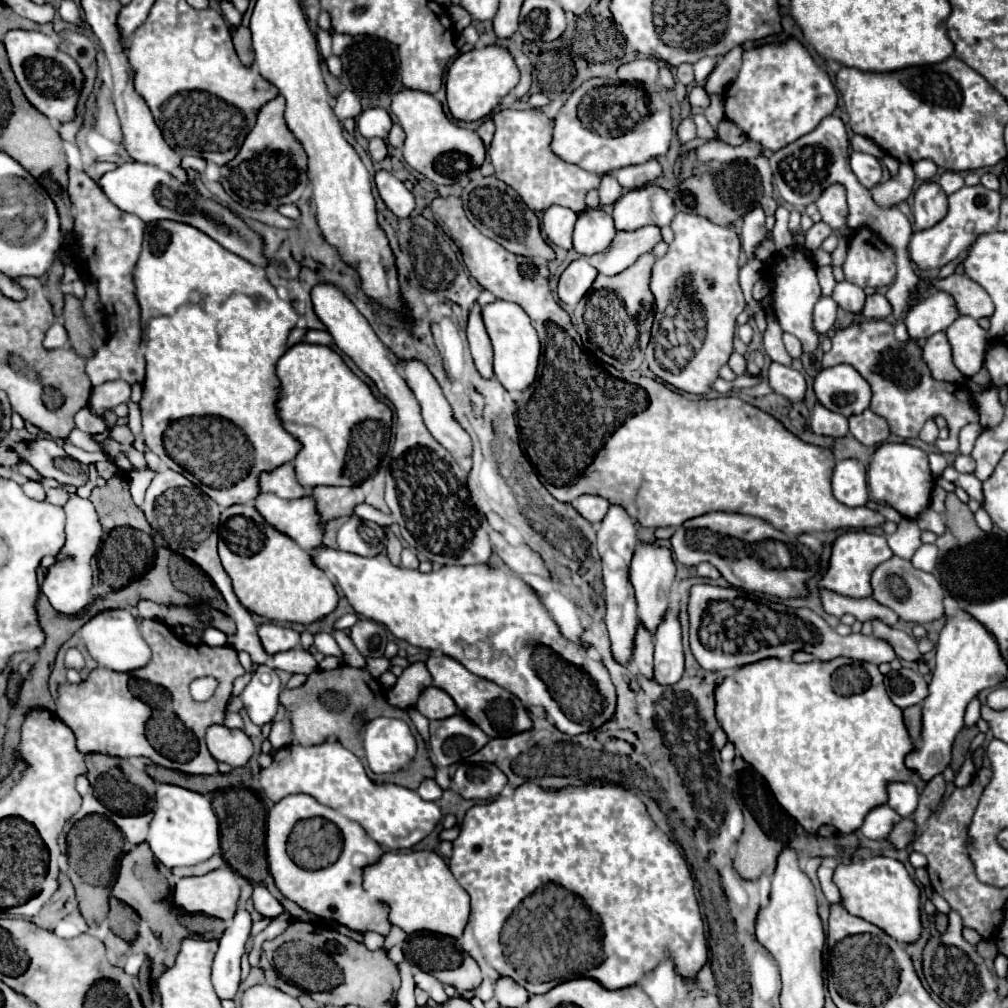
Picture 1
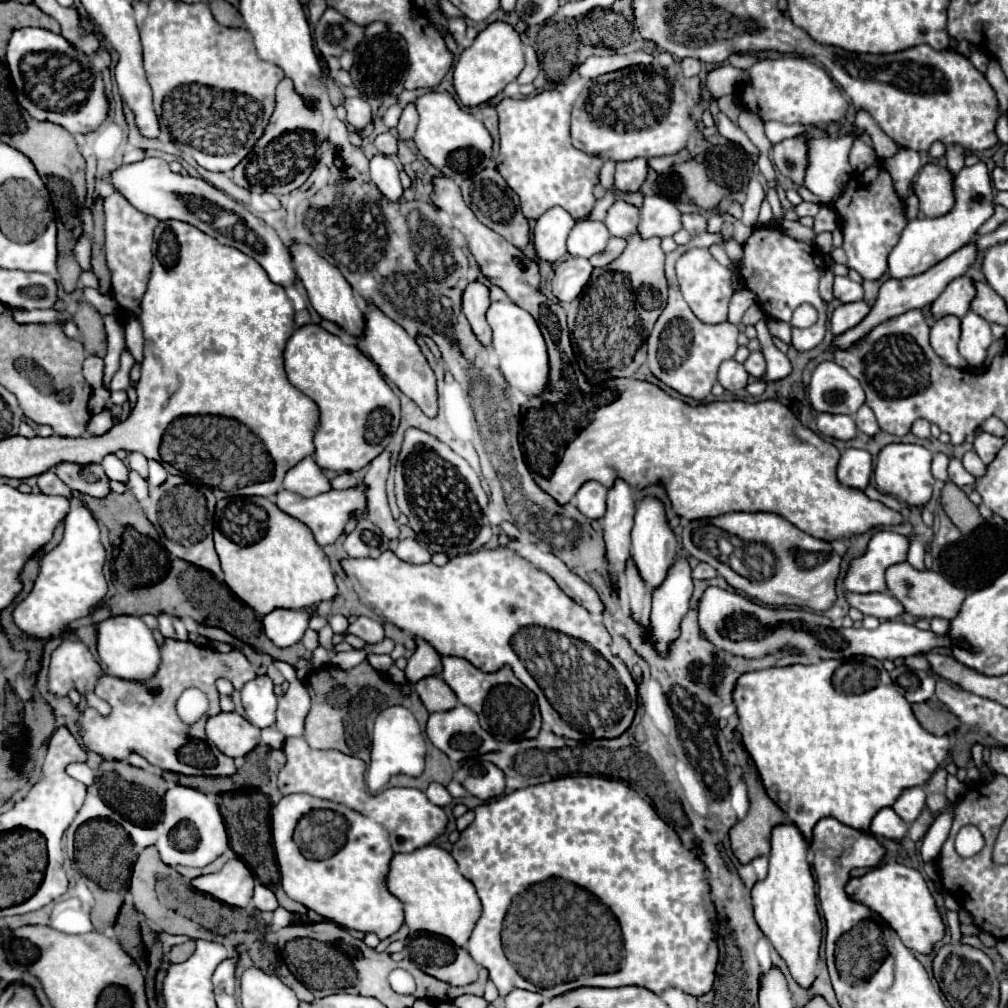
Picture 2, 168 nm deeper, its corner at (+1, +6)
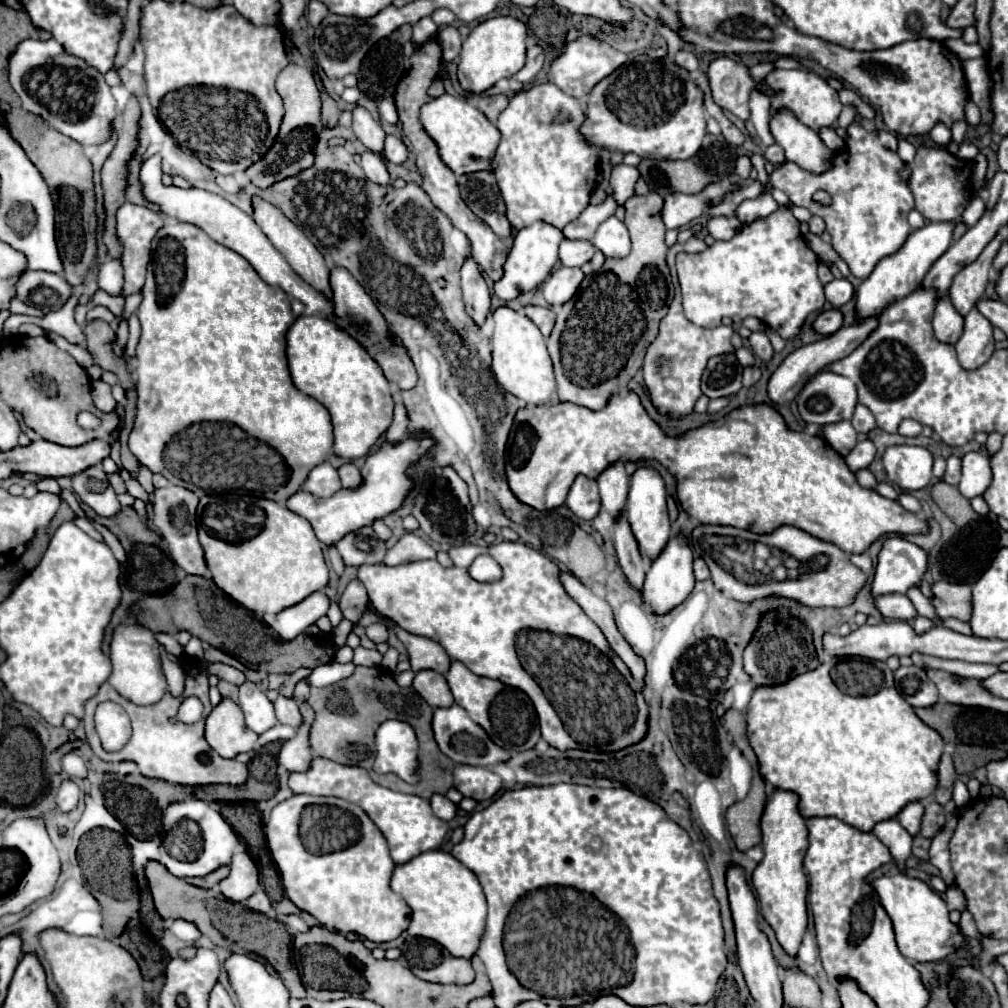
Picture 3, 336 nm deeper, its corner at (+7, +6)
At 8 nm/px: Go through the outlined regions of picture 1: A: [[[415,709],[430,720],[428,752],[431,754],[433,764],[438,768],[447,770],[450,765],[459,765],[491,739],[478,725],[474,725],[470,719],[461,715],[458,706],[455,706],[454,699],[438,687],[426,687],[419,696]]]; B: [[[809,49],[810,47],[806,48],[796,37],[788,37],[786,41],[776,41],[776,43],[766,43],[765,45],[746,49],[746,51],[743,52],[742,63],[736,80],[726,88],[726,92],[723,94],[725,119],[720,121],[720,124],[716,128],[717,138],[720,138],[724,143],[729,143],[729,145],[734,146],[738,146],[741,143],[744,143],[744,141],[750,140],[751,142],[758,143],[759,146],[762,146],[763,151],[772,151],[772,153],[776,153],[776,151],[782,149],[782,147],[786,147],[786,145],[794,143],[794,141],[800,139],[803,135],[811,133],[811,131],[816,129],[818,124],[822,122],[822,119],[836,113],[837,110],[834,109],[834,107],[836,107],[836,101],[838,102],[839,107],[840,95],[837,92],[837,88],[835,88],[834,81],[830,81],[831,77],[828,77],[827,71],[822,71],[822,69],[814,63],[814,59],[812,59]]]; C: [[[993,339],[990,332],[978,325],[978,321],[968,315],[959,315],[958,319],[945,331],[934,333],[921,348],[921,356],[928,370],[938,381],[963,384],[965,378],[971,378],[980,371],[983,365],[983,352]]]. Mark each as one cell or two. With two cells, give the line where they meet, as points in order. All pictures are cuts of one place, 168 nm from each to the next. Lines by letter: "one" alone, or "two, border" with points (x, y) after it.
A: two, border (459, 712), (446, 718), (430, 720)
B: two, border (725, 118), (732, 122), (747, 139)
C: two, border (945, 331), (952, 362), (965, 377)

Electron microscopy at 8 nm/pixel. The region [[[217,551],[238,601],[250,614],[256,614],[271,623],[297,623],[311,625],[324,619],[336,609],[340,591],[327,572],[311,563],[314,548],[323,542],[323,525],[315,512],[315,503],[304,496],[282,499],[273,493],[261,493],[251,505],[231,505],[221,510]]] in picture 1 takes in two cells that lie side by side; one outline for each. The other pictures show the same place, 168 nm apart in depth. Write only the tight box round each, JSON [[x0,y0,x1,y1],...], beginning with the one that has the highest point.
[[253,492,323,552],[217,504,341,625]]

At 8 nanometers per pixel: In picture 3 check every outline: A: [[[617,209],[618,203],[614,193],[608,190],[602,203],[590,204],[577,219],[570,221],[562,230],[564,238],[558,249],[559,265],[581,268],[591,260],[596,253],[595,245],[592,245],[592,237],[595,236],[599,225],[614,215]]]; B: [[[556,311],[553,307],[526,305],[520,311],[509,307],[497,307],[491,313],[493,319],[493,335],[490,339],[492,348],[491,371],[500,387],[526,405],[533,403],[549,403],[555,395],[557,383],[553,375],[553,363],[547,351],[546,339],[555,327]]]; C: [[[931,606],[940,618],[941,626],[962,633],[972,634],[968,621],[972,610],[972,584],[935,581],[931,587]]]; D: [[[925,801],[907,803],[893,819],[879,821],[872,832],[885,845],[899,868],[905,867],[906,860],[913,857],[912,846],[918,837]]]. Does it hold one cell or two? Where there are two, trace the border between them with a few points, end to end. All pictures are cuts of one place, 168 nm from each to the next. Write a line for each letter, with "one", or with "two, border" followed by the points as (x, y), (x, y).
A: two, border (564, 238), (578, 239), (591, 240)
B: two, border (521, 311), (534, 324), (546, 338)
C: two, border (940, 620), (944, 617), (953, 617), (967, 622)
D: two, border (893, 818), (904, 828), (915, 839)

